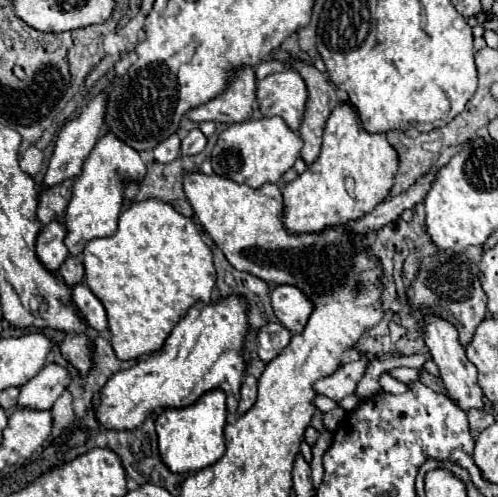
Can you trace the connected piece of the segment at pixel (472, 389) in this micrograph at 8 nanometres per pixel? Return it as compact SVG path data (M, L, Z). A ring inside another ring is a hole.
M422 315L422 335L424 335L426 347L430 349L434 363L440 369L440 377L448 389L448 395L452 399L456 399L458 407L464 411L468 411L472 407L482 409L482 389L476 381L476 367L468 361L464 347L458 341L458 329L454 327L454 323L450 323L448 319L444 319L440 315Z

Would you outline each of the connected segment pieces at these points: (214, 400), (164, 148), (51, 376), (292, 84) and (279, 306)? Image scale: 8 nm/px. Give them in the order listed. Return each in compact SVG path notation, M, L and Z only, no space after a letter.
M208 391L194 405L186 409L164 409L156 417L158 451L164 465L172 473L198 471L218 461L224 451L224 425L226 425L226 395L222 391Z
M170 135L166 141L162 141L154 149L154 159L158 163L172 163L178 155L180 155L180 137L178 135Z
M50 363L24 387L20 387L18 405L32 409L52 409L54 401L64 393L70 383L66 367Z
M286 69L282 73L268 75L258 81L256 95L264 117L280 115L292 131L298 131L308 101L306 83L298 71Z
M278 285L272 291L272 307L278 321L292 333L300 333L312 313L312 303L308 297L292 285Z

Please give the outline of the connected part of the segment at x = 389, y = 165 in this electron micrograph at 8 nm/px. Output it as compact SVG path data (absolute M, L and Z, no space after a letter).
M338 103L336 109L330 113L326 127L324 127L324 141L320 157L302 173L298 175L286 189L284 189L284 225L292 233L314 233L326 227L346 225L370 213L380 201L386 199L390 187L394 183L394 175L398 171L398 153L388 143L384 133L368 133L358 113L350 103Z

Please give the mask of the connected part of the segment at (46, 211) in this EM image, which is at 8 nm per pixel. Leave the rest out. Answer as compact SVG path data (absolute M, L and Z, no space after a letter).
M62 185L42 189L40 203L38 203L38 219L40 219L40 223L48 225L52 221L60 221L64 217L66 205L68 205L68 195L64 193Z

